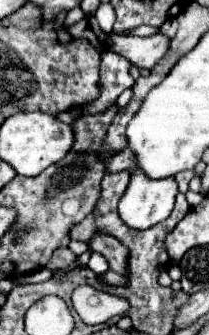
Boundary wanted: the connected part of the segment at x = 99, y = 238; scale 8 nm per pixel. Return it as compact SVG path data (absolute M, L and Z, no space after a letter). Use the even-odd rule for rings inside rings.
M97 233L91 239L91 245L89 247L91 247L91 251L97 251L97 253L101 253L107 259L111 271L127 277L127 273L129 273L129 267L127 267L129 265L127 263L127 247L121 245L115 237Z

